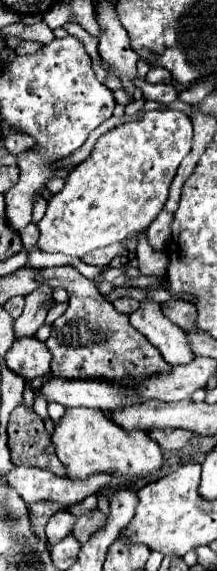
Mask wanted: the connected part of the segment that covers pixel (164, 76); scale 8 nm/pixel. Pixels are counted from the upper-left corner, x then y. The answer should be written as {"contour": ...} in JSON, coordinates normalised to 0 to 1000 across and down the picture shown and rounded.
{"contour":[[[696,119],[687,126],[677,126],[677,133],[668,133],[668,140],[687,145],[788,145],[793,133],[779,124],[760,123],[760,119]]]}

